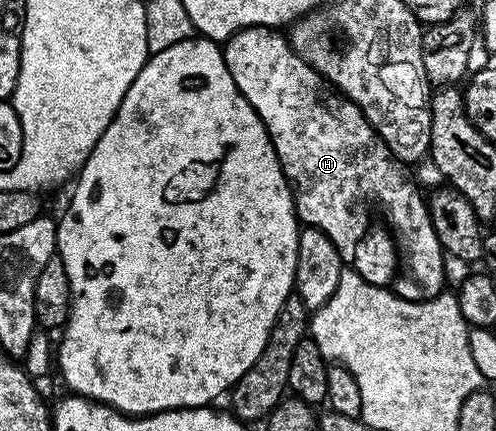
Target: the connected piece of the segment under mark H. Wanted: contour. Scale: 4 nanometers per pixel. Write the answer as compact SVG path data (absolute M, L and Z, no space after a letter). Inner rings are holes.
M255 25L249 29L240 29L238 32L233 33L227 41L223 42L222 48L224 50L224 58L226 59L226 67L238 87L238 91L242 91L242 95L250 103L250 107L254 107L254 111L262 119L262 123L270 135L272 146L278 155L278 163L288 177L288 183L292 187L297 220L309 228L322 230L334 245L338 247L345 264L352 265L352 262L356 263L354 265L355 272L359 273L360 277L366 279L371 285L389 288L393 293L406 298L408 301L429 301L442 293L446 287L446 255L431 224L429 206L425 196L422 197L421 193L423 194L423 192L419 184L413 179L409 166L405 162L398 160L397 157L392 156L391 151L388 149L388 144L376 134L376 128L368 122L364 112L355 103L349 101L347 97L326 87L326 82L320 76L320 73L307 65L292 50L292 45L289 43L287 36L275 28L266 25Z

